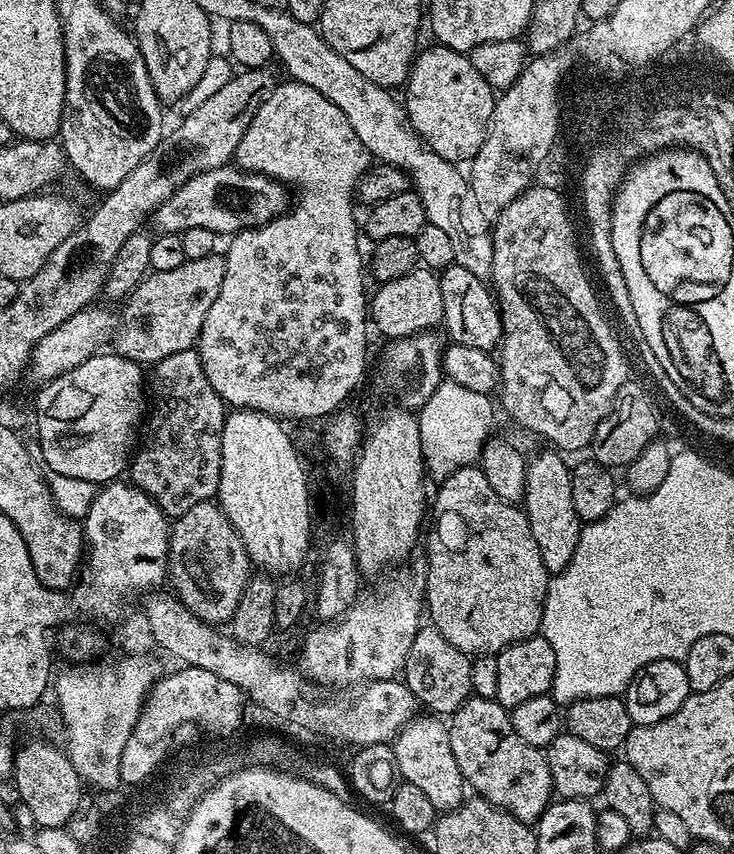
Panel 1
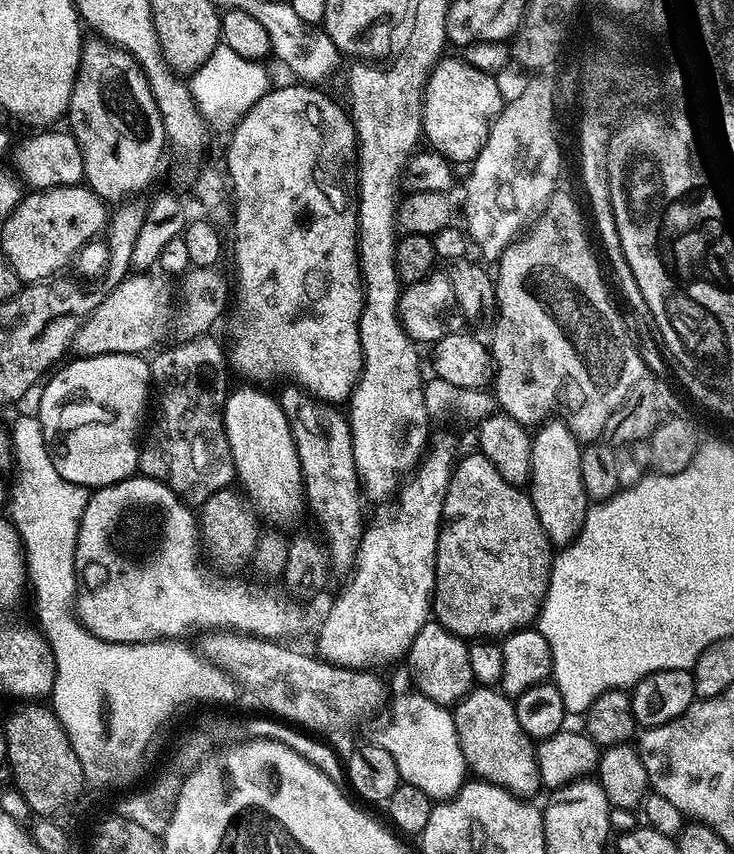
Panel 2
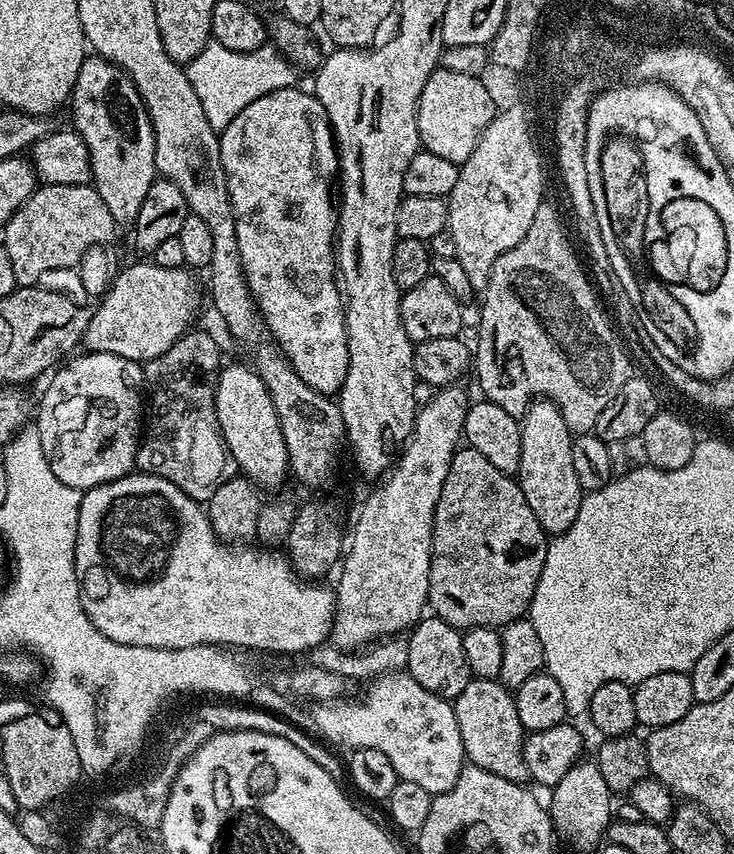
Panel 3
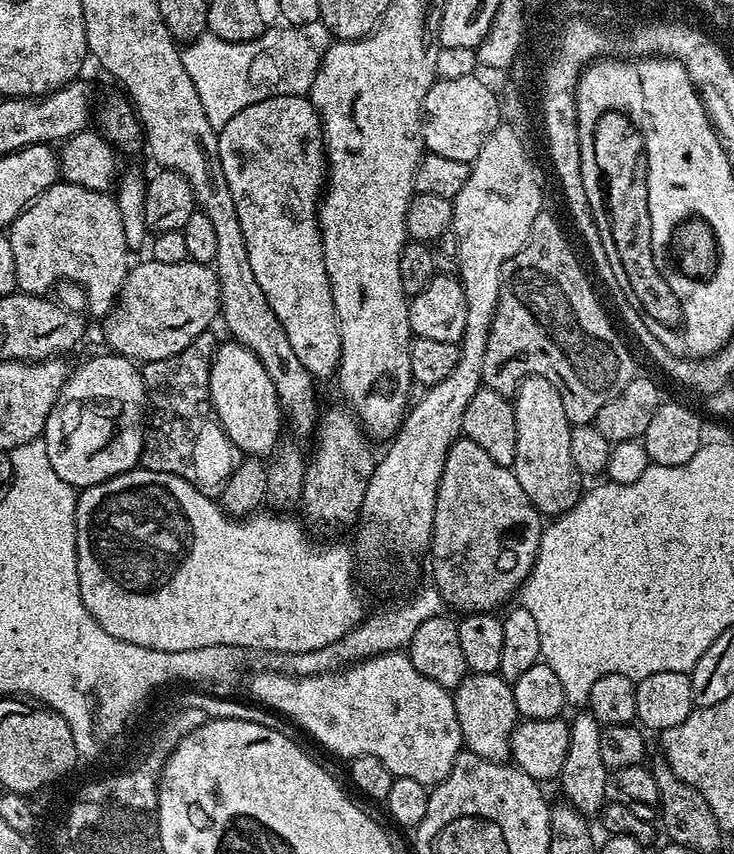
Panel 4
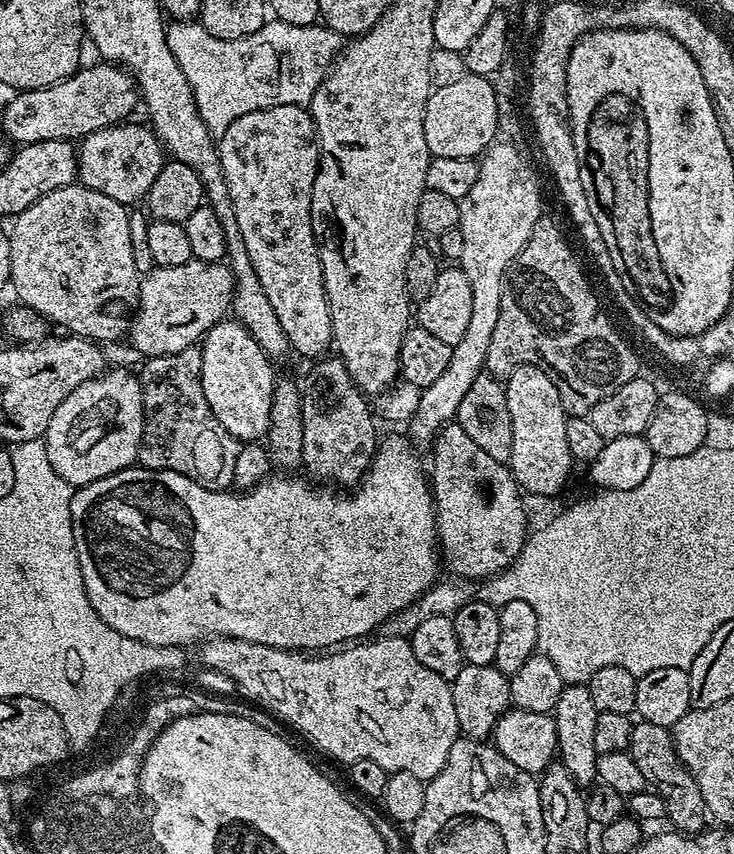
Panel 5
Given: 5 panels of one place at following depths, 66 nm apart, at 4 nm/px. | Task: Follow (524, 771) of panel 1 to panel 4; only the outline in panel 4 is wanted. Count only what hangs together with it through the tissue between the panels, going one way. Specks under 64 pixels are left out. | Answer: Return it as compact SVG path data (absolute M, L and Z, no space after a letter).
M473 672L465 676L463 682L454 689L452 701L458 714L458 726L464 735L463 747L478 754L478 758L507 761L510 756L512 731L518 723L511 683L495 672Z

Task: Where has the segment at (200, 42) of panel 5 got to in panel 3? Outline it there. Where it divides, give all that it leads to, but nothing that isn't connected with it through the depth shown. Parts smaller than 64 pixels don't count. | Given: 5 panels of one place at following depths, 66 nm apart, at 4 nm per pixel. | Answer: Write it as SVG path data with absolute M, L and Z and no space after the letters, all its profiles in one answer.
M209 42L200 51L198 58L186 66L186 71L194 86L194 94L198 94L198 102L202 102L202 110L206 110L206 122L210 122L217 134L230 126L230 122L234 122L234 118L238 118L238 114L250 106L250 102L297 83L297 69L275 46L265 46L253 52L235 52L226 50L226 46L221 44Z

